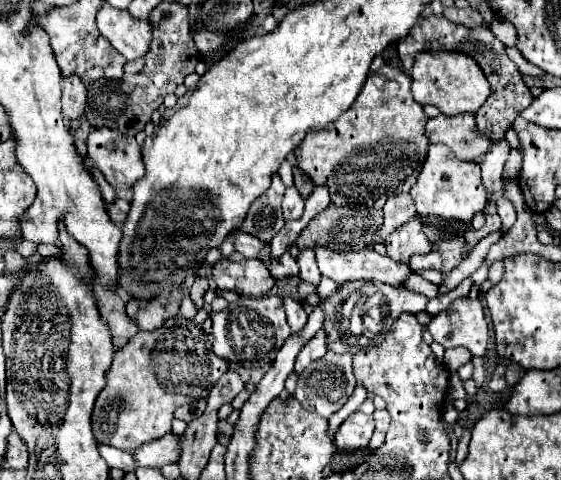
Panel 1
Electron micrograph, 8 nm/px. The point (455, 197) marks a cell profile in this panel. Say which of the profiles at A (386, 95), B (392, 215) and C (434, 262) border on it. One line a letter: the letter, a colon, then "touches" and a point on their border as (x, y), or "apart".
A: touches (421, 168)
B: touches (414, 204)
C: apart

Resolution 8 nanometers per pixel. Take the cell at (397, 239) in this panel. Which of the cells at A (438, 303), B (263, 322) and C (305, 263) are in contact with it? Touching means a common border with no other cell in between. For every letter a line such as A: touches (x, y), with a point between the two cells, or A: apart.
A: apart
B: apart
C: apart

